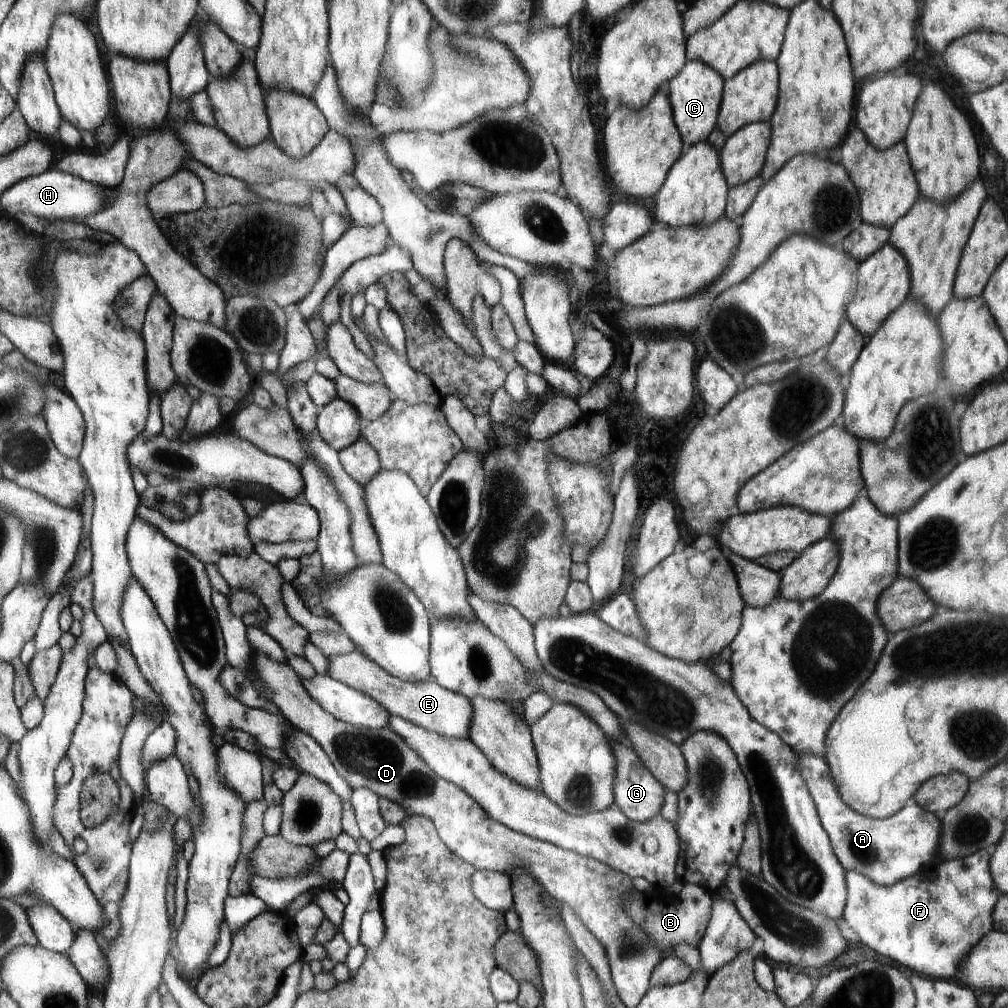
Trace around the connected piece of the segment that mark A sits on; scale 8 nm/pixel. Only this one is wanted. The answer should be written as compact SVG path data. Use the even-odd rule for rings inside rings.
M798 754L799 771L805 778L818 816L831 845L845 871L866 875L880 886L887 887L919 871L924 863L936 861L941 835L940 815L925 811L916 802L909 802L887 819L875 819L854 812L837 791L828 763L816 755Z

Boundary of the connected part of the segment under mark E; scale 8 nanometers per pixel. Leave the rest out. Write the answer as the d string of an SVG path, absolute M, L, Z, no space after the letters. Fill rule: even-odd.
M358 649L342 656L332 656L330 661L331 678L346 684L378 701L391 715L402 717L412 724L448 738L468 738L471 734L471 722L474 716L474 706L471 701L459 693L443 688L433 678L428 682L410 683L391 676L380 668L375 661L367 658Z

